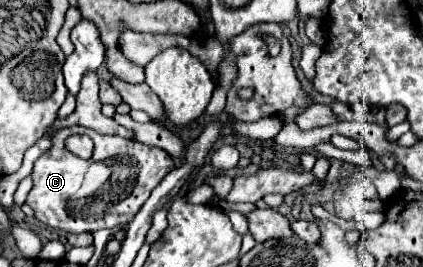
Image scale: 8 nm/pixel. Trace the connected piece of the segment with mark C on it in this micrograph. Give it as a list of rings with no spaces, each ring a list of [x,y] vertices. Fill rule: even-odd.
[[[70,126],[58,130],[52,138],[50,150],[44,152],[34,162],[32,170],[34,186],[26,198],[26,204],[34,210],[36,218],[42,224],[64,232],[82,234],[82,232],[96,232],[102,228],[114,228],[130,222],[138,214],[142,204],[148,200],[150,192],[172,170],[174,170],[174,160],[162,148],[146,146],[138,140],[124,140],[120,136],[102,136],[84,126]],[[62,134],[88,134],[94,140],[92,162],[106,162],[106,166],[112,170],[108,182],[104,182],[96,192],[88,196],[80,194],[84,168],[80,164],[80,158],[62,150]]]

